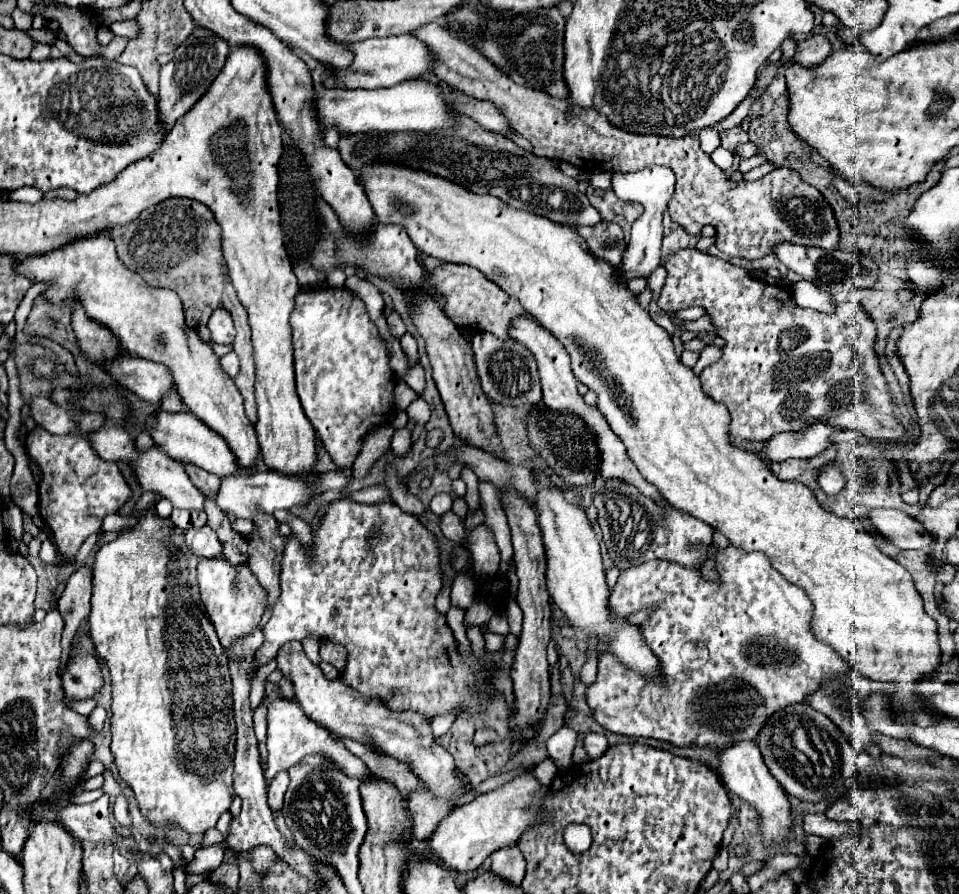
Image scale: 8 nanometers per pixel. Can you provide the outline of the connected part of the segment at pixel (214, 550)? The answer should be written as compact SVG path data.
M208 524L202 528L188 530L184 534L184 540L190 552L194 552L198 558L218 558L222 552L220 538L216 538L216 532L212 532Z

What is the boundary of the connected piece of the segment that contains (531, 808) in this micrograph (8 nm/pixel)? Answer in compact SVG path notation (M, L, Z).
M532 774L514 778L498 790L486 792L474 798L468 804L456 806L450 816L446 816L436 832L432 834L432 854L438 856L444 866L456 870L458 874L476 870L480 864L488 860L488 856L504 846L512 846L518 842L520 834L536 822L536 814L540 810L540 798L544 790L534 780Z

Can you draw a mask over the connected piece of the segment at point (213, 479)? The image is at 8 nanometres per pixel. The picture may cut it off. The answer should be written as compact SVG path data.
M186 462L186 464L182 464L182 466L184 466L186 474L190 476L190 480L192 480L202 492L208 492L208 496L212 496L212 492L216 492L216 488L220 486L220 478L218 478L218 476L212 476L210 472L206 472L206 470L202 470L202 468L190 464L190 462Z

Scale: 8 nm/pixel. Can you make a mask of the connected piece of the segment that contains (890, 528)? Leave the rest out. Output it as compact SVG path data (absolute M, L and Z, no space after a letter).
M870 510L868 516L874 522L874 528L880 534L892 538L898 548L924 550L934 542L934 538L928 532L924 532L924 526L918 520L914 520L912 516L908 516L906 512Z

